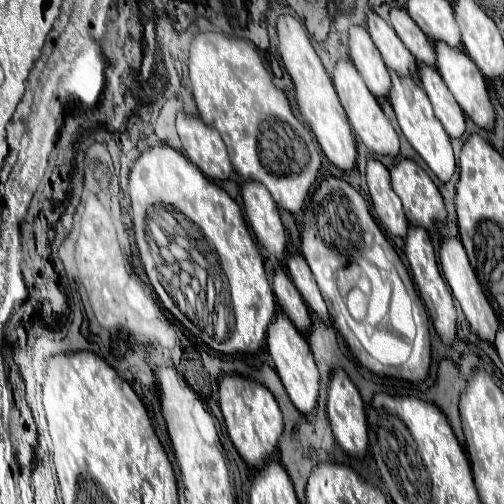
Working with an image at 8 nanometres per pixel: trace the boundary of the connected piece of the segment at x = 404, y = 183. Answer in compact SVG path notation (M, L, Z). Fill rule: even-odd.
M402 159L390 169L390 175L392 187L402 199L410 225L430 231L434 223L446 223L442 195L422 167L410 159Z

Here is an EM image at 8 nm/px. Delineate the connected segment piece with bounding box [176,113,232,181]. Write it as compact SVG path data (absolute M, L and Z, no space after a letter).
M180 113L176 119L178 135L184 147L186 157L208 177L226 181L232 175L232 163L228 159L226 147L214 131L214 127L206 127L202 119Z

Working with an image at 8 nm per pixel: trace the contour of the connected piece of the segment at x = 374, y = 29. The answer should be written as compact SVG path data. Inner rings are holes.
M368 11L368 33L388 69L396 71L400 77L416 77L410 69L416 65L416 59L410 55L410 51L406 51L406 47L402 47L398 35L394 35L394 29L374 11Z

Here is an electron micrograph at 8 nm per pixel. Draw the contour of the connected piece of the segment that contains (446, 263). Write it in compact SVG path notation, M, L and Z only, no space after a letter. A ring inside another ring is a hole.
M444 239L442 247L440 247L440 267L442 267L444 279L448 281L448 285L452 289L454 299L460 303L460 307L466 315L466 321L470 323L470 329L480 339L484 339L488 343L494 343L494 335L496 335L500 323L498 323L498 319L496 319L496 315L494 315L494 311L492 311L492 307L490 307L490 303L488 303L488 299L486 299L486 295L484 295L484 291L482 291L482 287L476 279L476 275L474 275L474 269L470 267L470 261L466 257L466 251L464 251L460 239Z

